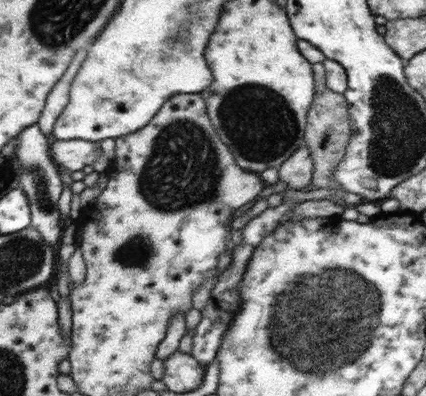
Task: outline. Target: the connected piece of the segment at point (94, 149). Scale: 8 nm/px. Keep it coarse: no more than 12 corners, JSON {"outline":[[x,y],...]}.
{"outline":[[55,141],[53,159],[71,172],[94,165],[94,141]]}

